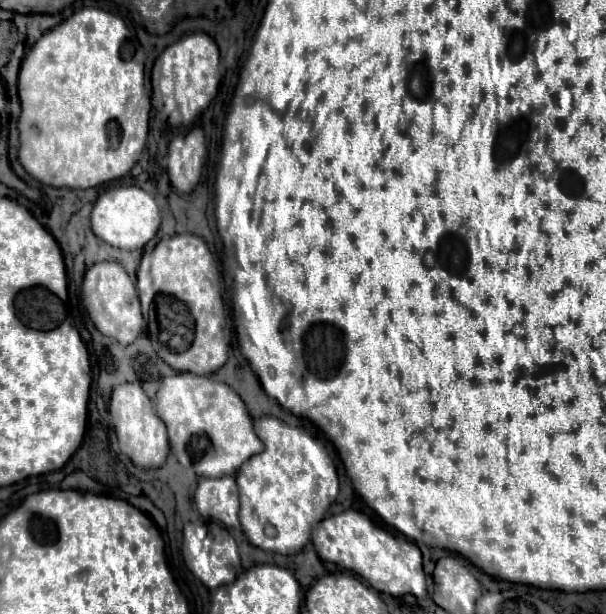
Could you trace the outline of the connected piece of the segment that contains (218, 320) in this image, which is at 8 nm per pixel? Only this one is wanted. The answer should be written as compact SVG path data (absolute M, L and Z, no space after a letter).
M174 235L170 239L162 239L156 249L152 251L152 281L160 293L174 295L188 305L190 314L196 321L194 341L184 353L164 351L164 345L158 345L158 355L176 371L190 371L198 375L212 375L220 369L228 355L226 355L226 339L222 337L224 327L224 307L220 299L220 275L218 267L208 251L206 243L196 235Z

